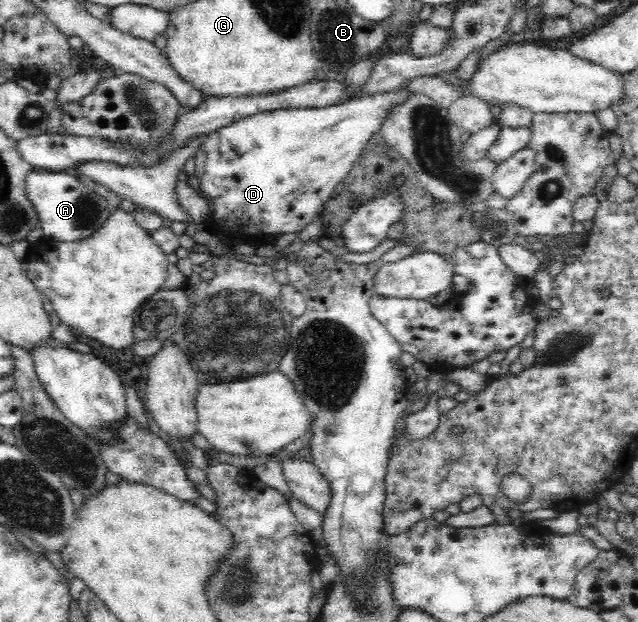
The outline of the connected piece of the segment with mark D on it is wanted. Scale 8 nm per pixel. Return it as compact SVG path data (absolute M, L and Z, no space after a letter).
M400 88L400 90L392 90L392 92L374 92L374 94L362 94L352 99L322 108L282 108L278 110L270 110L266 112L258 112L252 116L242 116L228 126L220 127L218 130L209 132L202 139L200 149L196 152L194 158L195 176L201 183L201 190L213 206L212 213L209 216L208 223L211 231L215 234L226 234L229 243L252 243L257 246L274 234L288 234L288 232L300 233L306 225L314 222L314 218L320 216L324 210L325 204L335 191L339 182L352 170L354 162L360 157L363 149L367 146L368 140L376 132L380 132L381 124L389 117L390 111L399 104L405 103L406 99L412 96L412 92L408 89Z

